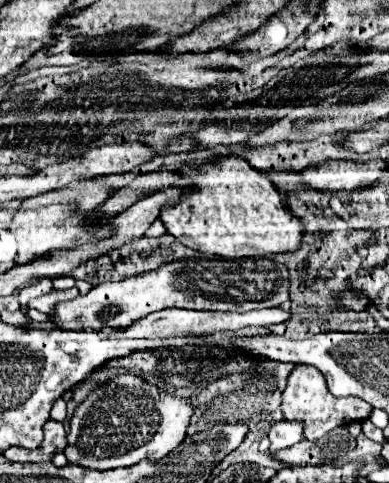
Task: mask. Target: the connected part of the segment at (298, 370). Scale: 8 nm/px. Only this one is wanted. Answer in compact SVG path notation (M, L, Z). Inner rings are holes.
M295 365L287 379L287 387L281 393L281 411L285 421L303 423L303 435L309 441L317 441L331 429L339 425L347 425L349 421L363 421L371 415L371 405L359 397L333 397L327 393L327 385L323 385L323 375L311 365Z

